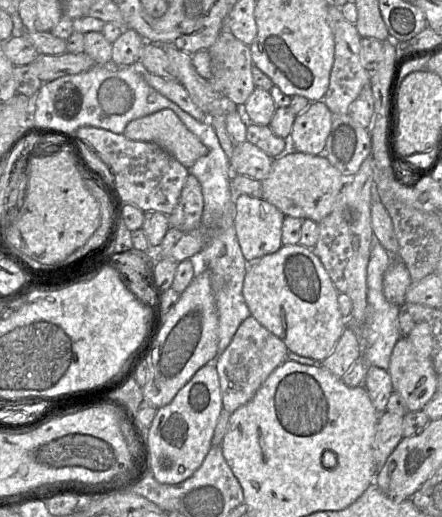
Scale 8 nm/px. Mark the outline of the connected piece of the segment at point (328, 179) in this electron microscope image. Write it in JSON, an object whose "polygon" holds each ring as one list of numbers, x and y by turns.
{"polygon":[[289,149,274,158,268,177,261,181,262,198,278,208,286,217,310,219,319,223,332,210,346,178,322,155,311,155]]}

